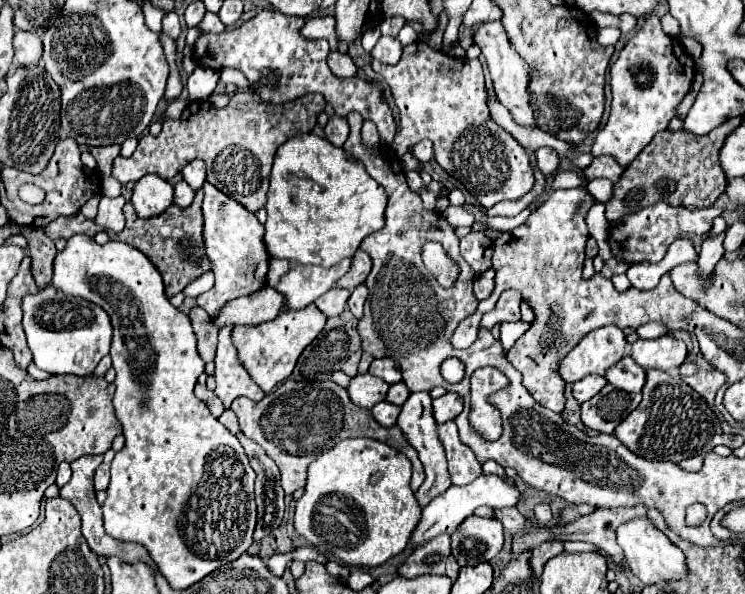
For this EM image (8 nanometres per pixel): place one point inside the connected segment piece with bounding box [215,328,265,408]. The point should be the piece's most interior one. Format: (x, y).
(233, 381)

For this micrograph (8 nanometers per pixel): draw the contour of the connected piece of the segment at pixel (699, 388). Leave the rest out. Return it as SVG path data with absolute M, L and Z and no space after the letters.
M699 370L693 376L685 376L683 382L689 384L695 392L699 392L711 408L715 408L715 392L725 384L725 376L719 370Z

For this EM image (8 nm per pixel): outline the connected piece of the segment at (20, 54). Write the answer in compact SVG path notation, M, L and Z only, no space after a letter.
M19 30L15 34L13 48L15 48L15 64L17 66L27 66L27 68L37 66L37 62L41 60L41 54L43 54L41 38L33 32Z

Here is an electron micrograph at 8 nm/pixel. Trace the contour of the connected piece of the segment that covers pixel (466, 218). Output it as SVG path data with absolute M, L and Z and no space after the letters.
M448 206L444 212L442 212L445 219L454 227L470 227L474 223L474 218L467 210L462 206Z

